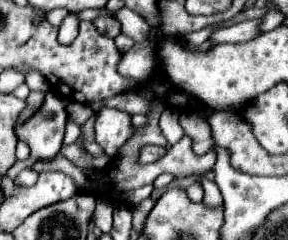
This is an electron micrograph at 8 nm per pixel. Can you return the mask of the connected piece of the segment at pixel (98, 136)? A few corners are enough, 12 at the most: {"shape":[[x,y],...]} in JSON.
{"shape":[[97,111],[95,141],[107,155],[133,135],[129,113]]}

